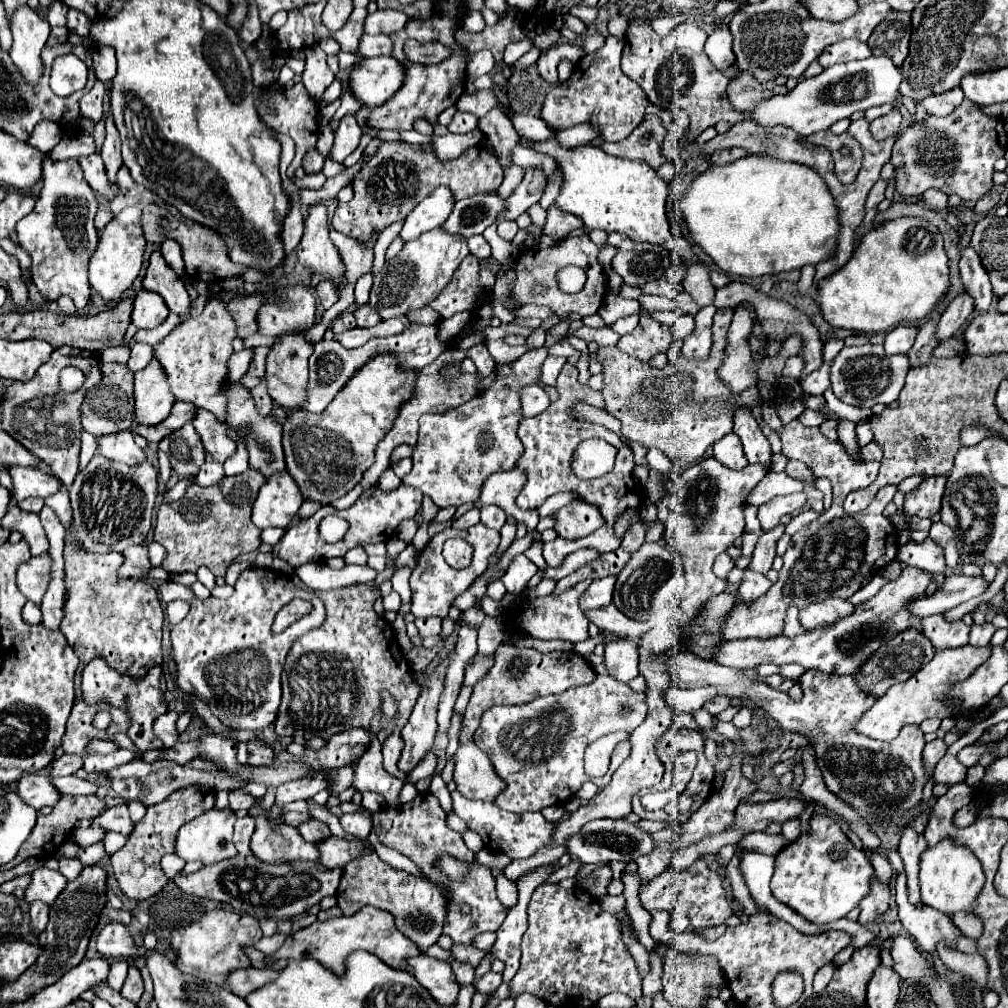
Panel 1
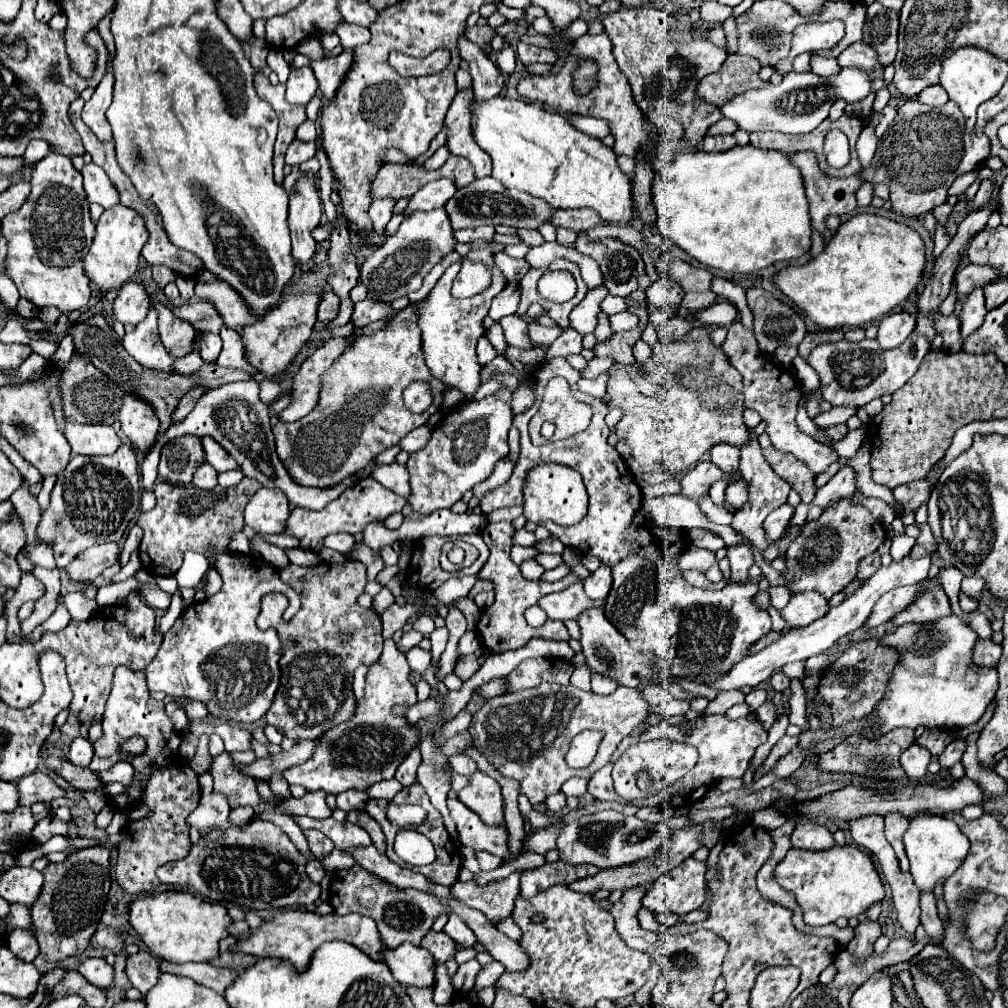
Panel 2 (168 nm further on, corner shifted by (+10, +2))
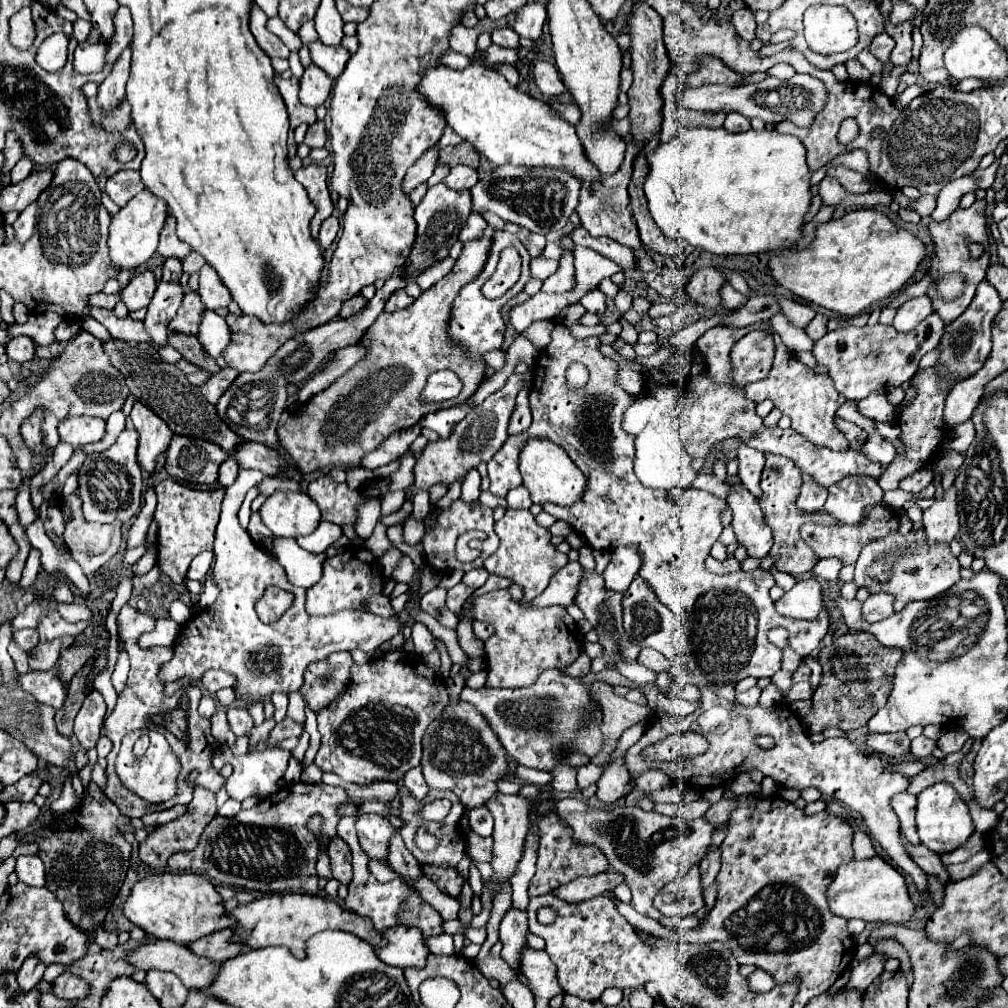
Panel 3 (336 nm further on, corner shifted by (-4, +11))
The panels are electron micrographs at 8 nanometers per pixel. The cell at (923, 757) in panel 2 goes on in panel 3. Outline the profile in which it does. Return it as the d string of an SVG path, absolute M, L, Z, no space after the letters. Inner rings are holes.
M918 736L912 740L910 752L914 754L914 758L928 758L928 756L932 756L934 748L936 748L936 740L930 740L926 736Z

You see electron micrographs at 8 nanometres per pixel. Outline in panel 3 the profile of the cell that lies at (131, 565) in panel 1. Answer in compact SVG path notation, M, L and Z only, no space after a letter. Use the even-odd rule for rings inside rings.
M76 492L66 498L64 508L68 508L74 518L66 524L64 542L84 574L90 574L110 562L118 552L122 544L122 524L88 524L80 514L80 506L82 500Z

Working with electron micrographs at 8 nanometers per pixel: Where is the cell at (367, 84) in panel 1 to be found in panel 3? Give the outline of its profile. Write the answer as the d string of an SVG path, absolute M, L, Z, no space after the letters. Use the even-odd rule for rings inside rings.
M316 40L316 42L308 44L308 48L312 54L312 62L316 66L320 66L332 80L336 80L342 74L344 66L350 58L350 52L344 46L324 46L322 42Z

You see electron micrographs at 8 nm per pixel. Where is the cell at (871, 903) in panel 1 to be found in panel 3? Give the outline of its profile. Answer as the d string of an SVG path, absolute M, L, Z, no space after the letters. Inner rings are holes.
M878 952L860 960L858 966L850 970L848 988L856 988L856 990L864 992L870 986L870 982L884 970L884 962L886 962L886 956L878 954Z

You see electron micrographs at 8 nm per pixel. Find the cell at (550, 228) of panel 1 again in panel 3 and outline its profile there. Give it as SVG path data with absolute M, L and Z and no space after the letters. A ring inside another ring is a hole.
M630 142L628 150L626 150L626 158L624 164L618 172L610 174L610 176L602 176L600 182L600 192L592 186L582 186L580 190L580 204L578 204L578 216L582 220L582 226L592 234L592 236L608 236L612 240L618 240L624 246L630 246L632 250L640 250L642 242L638 238L638 228L632 220L632 212L628 208L628 184L630 184L630 176L632 176L632 162L634 156L638 154L638 144Z

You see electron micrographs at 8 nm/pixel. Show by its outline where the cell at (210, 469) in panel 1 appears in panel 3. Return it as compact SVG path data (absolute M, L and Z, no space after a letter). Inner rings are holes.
M228 458L226 462L222 462L222 466L218 470L218 482L222 486L230 486L230 484L234 484L236 476L238 476L238 464L232 458Z

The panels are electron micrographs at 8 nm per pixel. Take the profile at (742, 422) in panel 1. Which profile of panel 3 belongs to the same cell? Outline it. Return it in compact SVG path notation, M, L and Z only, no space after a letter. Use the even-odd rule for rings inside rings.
M766 454L766 466L764 466L762 484L760 484L762 498L758 500L758 504L764 512L766 524L772 528L772 534L774 534L774 546L770 550L770 556L774 558L774 566L782 572L792 574L792 576L812 570L812 566L818 562L812 549L802 542L800 528L808 521L826 526L832 526L835 523L833 515L828 512L804 515L800 510L796 510L794 502L800 494L800 486L802 486L802 476L800 476L798 466L792 460L784 458L784 456L776 456L776 454Z

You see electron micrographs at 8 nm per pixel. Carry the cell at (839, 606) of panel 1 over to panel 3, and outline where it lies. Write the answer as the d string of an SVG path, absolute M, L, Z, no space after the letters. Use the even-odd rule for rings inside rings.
M816 578L798 580L792 590L788 590L778 602L776 610L782 616L798 618L798 620L812 620L824 610L822 586Z

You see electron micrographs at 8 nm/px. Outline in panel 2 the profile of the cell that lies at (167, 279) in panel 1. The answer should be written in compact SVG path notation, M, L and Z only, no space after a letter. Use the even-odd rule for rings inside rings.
M152 301L154 307L160 307L160 315L158 315L158 333L160 333L160 341L166 347L166 351L172 357L184 357L188 353L194 351L194 343L198 333L188 327L188 323L180 323L180 319L176 319L168 307L164 307L158 301Z

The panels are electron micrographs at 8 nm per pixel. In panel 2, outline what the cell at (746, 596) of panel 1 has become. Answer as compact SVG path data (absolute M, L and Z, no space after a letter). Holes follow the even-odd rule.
M734 545L734 547L728 547L728 553L726 553L728 561L730 561L730 567L732 567L732 575L730 575L730 581L738 581L738 583L744 583L748 581L748 569L754 565L754 555L752 555L752 549L748 545Z

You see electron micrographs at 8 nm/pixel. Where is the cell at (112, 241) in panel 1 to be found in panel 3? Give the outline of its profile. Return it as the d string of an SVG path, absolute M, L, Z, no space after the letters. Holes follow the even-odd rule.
M144 192L136 194L124 208L120 208L120 212L116 212L112 216L110 238L108 238L112 262L120 270L132 270L132 268L138 268L144 262L148 262L148 258L158 248L158 236L160 236L160 230L164 226L166 216L168 216L168 206L162 198L158 198L150 192L148 194L144 194Z

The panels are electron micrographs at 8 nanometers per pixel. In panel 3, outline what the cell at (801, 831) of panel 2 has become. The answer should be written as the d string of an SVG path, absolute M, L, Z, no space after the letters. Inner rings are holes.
M858 830L854 832L854 840L852 840L852 846L854 846L854 856L858 860L866 860L866 858L872 858L876 854L876 850L872 848L872 840L866 832Z

